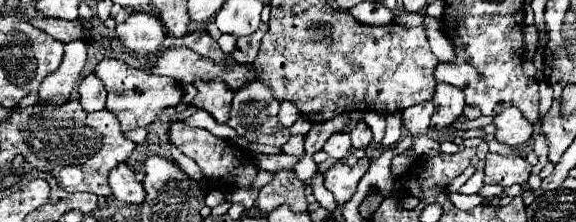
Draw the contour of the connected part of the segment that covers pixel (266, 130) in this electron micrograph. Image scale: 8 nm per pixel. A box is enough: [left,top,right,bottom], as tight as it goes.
[227,81,289,147]

